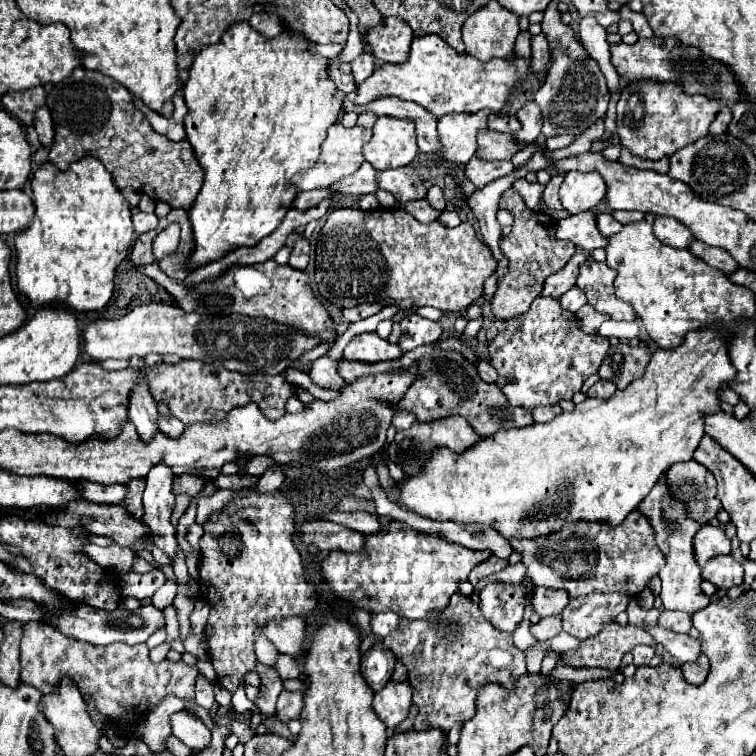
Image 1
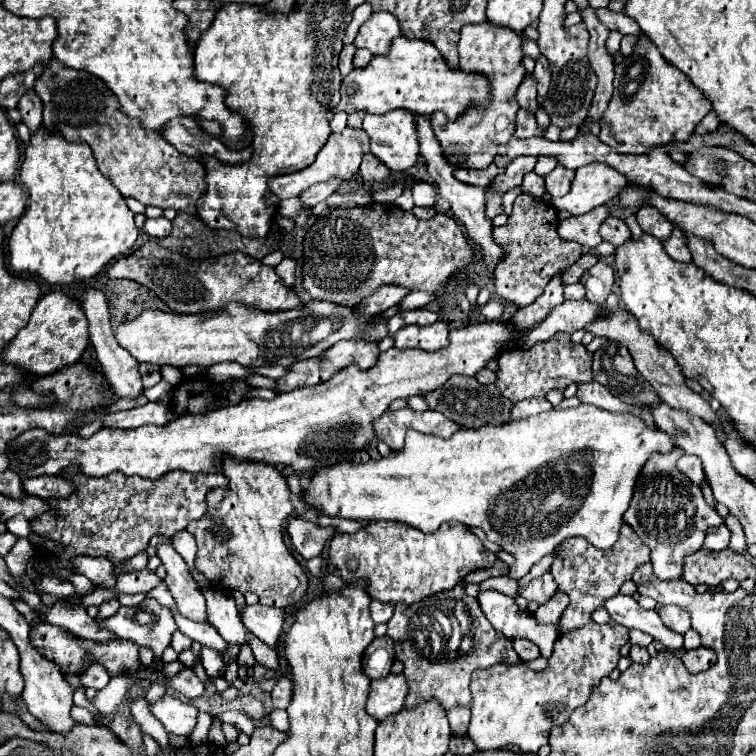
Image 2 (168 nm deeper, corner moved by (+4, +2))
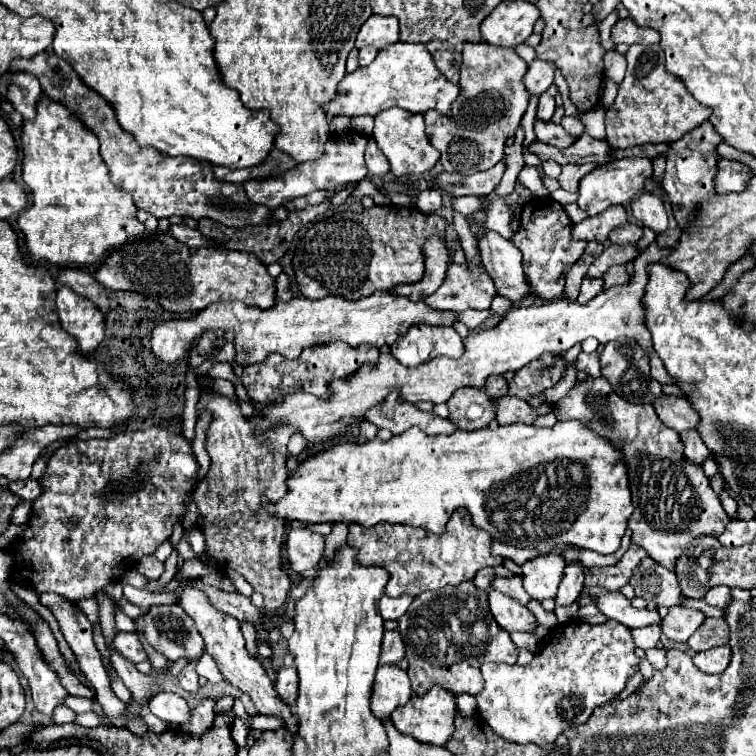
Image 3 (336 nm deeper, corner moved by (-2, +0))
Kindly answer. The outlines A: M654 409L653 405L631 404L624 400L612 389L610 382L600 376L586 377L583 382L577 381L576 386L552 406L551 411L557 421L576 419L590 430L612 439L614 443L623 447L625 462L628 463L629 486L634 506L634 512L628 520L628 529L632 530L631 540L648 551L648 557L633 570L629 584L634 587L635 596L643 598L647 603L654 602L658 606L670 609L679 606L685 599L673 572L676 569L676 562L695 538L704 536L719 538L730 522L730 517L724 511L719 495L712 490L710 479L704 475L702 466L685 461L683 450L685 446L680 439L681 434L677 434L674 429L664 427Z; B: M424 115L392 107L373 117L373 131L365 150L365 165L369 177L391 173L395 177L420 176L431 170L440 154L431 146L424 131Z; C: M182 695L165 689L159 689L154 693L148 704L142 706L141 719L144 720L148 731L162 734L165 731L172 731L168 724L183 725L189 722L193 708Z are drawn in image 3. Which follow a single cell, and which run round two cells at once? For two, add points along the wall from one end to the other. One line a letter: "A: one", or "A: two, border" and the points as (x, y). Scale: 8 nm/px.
A: two, border (648, 557), (651, 557), (672, 571)
B: two, border (372, 135), (377, 148), (389, 164), (390, 172)
C: two, border (148, 704), (149, 710), (167, 724)

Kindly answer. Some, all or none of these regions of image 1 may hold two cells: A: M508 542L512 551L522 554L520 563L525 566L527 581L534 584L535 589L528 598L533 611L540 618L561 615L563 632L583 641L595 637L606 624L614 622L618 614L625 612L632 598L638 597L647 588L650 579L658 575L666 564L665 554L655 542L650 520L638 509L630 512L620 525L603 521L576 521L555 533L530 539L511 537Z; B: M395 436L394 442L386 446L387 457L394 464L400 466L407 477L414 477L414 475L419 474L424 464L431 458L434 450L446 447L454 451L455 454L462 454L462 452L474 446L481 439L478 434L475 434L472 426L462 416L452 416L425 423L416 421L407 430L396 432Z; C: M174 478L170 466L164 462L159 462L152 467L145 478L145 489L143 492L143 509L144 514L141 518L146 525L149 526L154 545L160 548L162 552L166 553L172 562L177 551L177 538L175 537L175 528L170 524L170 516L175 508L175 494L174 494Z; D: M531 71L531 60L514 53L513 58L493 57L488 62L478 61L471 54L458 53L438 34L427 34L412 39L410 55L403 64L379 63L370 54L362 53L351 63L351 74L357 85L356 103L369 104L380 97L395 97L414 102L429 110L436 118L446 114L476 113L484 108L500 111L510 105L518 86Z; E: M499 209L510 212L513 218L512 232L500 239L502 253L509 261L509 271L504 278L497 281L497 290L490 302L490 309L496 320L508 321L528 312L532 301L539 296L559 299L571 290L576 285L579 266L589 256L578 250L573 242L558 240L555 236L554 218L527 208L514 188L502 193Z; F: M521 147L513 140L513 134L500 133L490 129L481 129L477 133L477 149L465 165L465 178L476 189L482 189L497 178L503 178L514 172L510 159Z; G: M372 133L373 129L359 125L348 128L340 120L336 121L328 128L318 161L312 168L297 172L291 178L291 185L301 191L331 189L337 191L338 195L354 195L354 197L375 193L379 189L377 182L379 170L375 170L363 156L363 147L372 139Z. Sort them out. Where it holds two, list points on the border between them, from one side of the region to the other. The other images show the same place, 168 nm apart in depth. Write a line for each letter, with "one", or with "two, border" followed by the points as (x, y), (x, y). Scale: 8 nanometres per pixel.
A: two, border (535, 587), (542, 585), (562, 588), (569, 595), (569, 600), (561, 614)
B: one
C: one
D: two, border (378, 62), (373, 72), (357, 85)
E: two, border (577, 249), (560, 269), (554, 271), (543, 282), (541, 295)
F: two, border (475, 157), (486, 160), (507, 159), (509, 161)
G: two, border (365, 161), (353, 173), (338, 180), (331, 188)

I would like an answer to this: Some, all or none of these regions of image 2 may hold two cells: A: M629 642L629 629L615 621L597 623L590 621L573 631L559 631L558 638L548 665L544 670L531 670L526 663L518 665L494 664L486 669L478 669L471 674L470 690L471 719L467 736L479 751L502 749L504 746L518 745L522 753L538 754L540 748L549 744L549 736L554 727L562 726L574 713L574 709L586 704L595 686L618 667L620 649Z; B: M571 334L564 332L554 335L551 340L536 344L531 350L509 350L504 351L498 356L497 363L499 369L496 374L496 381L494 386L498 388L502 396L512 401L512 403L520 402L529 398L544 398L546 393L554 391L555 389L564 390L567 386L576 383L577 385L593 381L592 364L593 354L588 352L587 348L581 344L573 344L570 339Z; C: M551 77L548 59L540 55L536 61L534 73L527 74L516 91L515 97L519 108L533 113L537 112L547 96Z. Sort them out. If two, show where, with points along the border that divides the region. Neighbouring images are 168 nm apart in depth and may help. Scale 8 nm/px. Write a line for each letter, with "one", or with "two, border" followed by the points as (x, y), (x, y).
A: one
B: one
C: two, border (533, 73), (536, 81), (536, 100), (539, 105)

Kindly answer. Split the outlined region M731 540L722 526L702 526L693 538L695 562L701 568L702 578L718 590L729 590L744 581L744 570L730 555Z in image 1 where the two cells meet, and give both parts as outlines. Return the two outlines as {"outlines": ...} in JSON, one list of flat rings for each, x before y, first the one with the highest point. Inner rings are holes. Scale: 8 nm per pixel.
{"outlines":[[[702,526,693,538,695,562,702,569,711,558,730,555,731,540,727,538,722,526]],[[731,555,711,558,701,569,702,578,711,582,718,590,729,590,740,586,744,581,744,570]]]}

